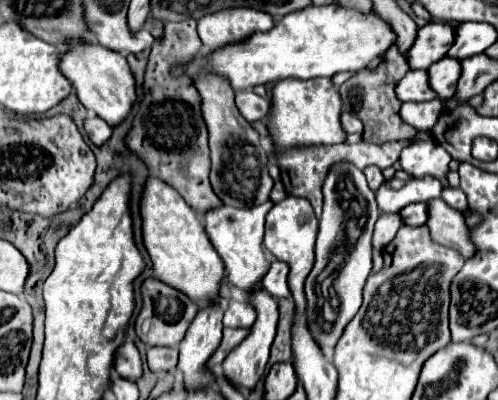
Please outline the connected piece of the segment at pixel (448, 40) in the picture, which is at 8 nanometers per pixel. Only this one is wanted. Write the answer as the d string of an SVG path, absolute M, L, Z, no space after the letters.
M430 22L418 30L416 44L408 52L408 64L412 70L430 68L434 62L444 58L454 44L456 28L444 22Z

